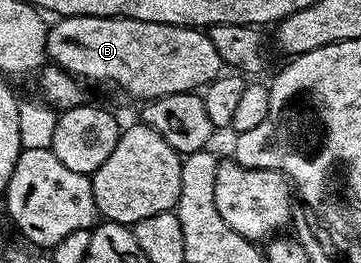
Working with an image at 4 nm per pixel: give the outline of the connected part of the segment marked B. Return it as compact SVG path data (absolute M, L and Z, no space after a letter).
M66 16L56 22L45 38L48 59L56 67L93 84L114 84L137 102L204 89L223 72L219 50L200 28L115 16Z

